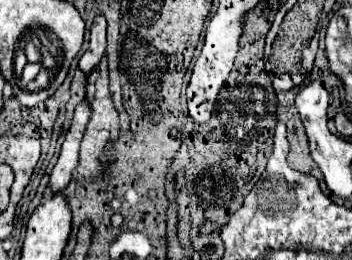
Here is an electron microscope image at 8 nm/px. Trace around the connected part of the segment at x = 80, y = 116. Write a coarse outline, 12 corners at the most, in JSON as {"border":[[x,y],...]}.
{"border":[[92,104],[76,106],[72,126],[50,176],[52,192],[64,190],[78,166],[80,142]]}

